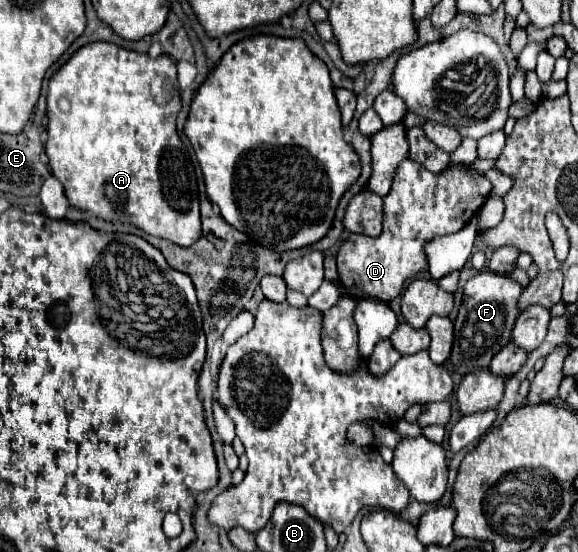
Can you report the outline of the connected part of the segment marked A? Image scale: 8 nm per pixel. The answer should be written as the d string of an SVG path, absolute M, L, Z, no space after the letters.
M110 42L82 46L52 74L48 84L46 156L74 208L88 210L102 220L130 222L178 246L192 246L202 232L198 184L192 160L176 132L176 116L182 104L174 82L174 64L166 54L152 58Z

